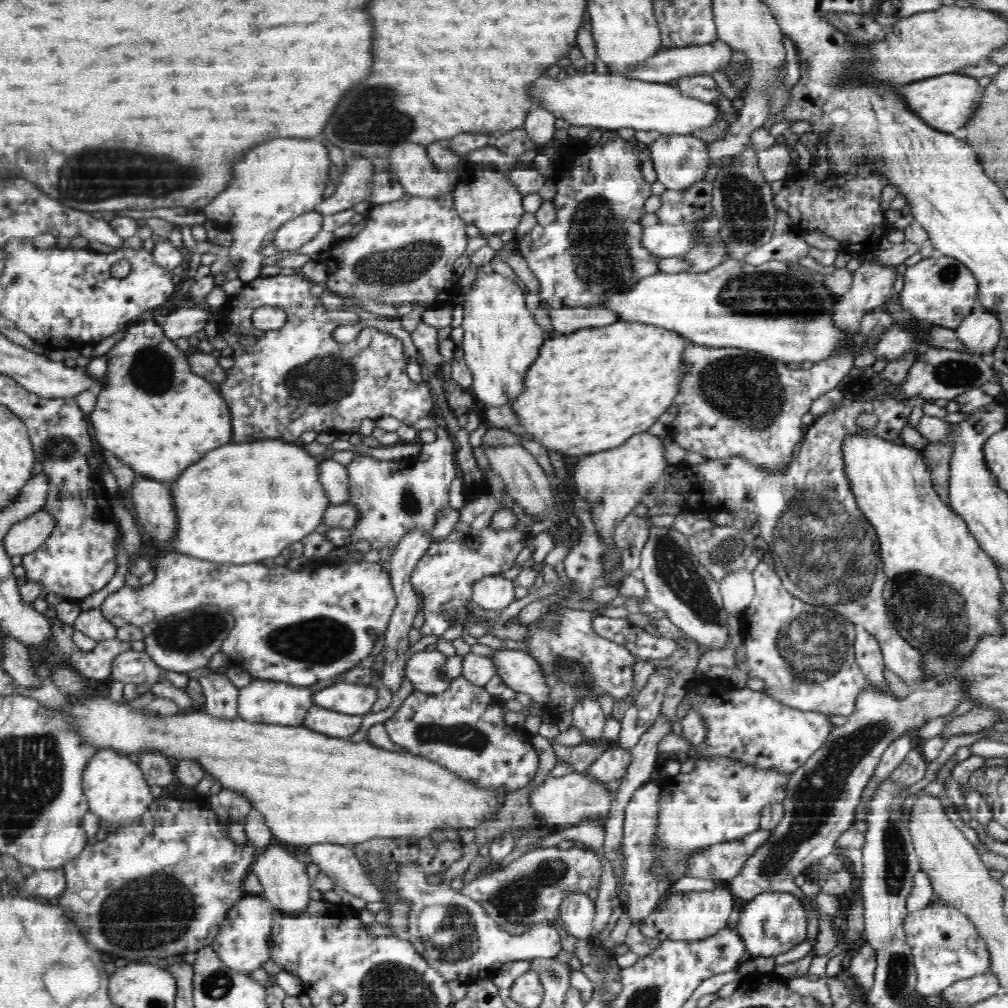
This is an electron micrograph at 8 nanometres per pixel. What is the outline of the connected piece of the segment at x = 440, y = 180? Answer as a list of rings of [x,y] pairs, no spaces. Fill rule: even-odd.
[[[412,142],[400,144],[393,147],[385,157],[389,160],[392,174],[400,181],[400,185],[406,189],[407,194],[436,198],[440,194],[450,194],[459,183],[456,172],[444,171],[433,165],[431,158],[427,155],[426,145]]]

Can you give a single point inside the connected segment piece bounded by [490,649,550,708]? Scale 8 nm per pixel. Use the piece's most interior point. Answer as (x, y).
(521, 672)

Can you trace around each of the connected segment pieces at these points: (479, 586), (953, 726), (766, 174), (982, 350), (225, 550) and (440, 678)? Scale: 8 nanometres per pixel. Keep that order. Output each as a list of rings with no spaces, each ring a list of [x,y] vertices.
[[[486,575],[473,586],[472,601],[478,608],[500,611],[516,600],[515,582],[502,575]]]
[[[978,705],[978,708],[958,716],[950,723],[947,723],[946,729],[940,734],[945,739],[960,734],[974,734],[983,729],[990,729],[997,723],[997,711],[988,710],[984,705]]]
[[[781,140],[757,153],[757,165],[760,167],[762,176],[768,182],[788,178],[787,172],[791,165],[790,162],[792,162],[790,149]]]
[[[973,310],[955,328],[956,335],[967,349],[965,354],[973,357],[988,357],[1000,340],[1001,328],[998,316]]]
[[[280,439],[262,440],[262,442],[250,442],[250,444],[226,444],[220,446],[212,452],[208,452],[202,460],[198,460],[194,466],[190,466],[188,470],[184,470],[184,474],[176,480],[176,484],[172,484],[171,496],[173,497],[174,506],[176,506],[176,517],[178,517],[178,538],[172,544],[172,548],[176,548],[178,552],[190,554],[194,558],[214,561],[217,563],[230,564],[250,564],[260,563],[266,558],[275,558],[295,541],[300,541],[304,536],[312,534],[320,524],[322,524],[322,516],[326,512],[326,508],[330,506],[331,502],[328,500],[328,495],[324,491],[324,486],[320,482],[319,463],[315,456],[312,456],[304,449],[301,443],[290,442],[284,444],[285,441]]]
[[[437,649],[414,653],[405,663],[404,676],[412,683],[415,691],[426,695],[443,694],[451,684],[444,669],[447,658]]]

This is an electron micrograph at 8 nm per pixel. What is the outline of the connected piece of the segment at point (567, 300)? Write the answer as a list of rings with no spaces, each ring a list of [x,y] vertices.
[[[606,129],[594,146],[574,153],[572,160],[553,161],[557,191],[551,202],[556,208],[556,220],[548,226],[537,225],[512,245],[514,252],[528,262],[528,268],[538,279],[537,295],[540,301],[548,303],[549,308],[594,308],[600,306],[600,301],[596,300],[604,298],[606,292],[628,291],[642,278],[661,272],[661,258],[650,254],[641,242],[643,227],[640,222],[647,213],[644,206],[652,191],[651,184],[644,181],[642,175],[639,151],[640,147],[622,139],[617,130]]]

